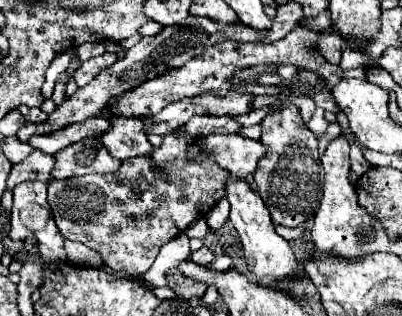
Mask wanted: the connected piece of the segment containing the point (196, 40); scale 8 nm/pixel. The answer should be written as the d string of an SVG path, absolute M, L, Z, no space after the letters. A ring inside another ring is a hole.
M189 16L185 20L181 20L179 24L173 24L173 26L167 26L163 28L161 34L157 36L151 36L151 38L141 38L131 50L127 50L125 58L123 60L117 60L113 66L101 70L85 88L79 88L73 96L67 96L53 112L53 116L49 116L49 120L55 120L55 126L49 128L45 122L43 124L25 124L19 132L17 132L17 138L19 140L29 140L33 134L47 134L47 132L55 132L59 128L65 128L67 124L75 124L75 122L81 122L89 116L95 116L101 108L105 108L113 98L137 88L139 84L143 84L145 80L151 80L151 78L157 78L161 76L163 72L167 70L173 70L173 68L181 68L183 64L187 64L191 58L195 56L201 56L205 48L213 46L213 44L219 44L227 38L233 38L237 42L257 42L257 40L263 40L267 34L259 34L255 32L253 28L247 28L247 26L239 26L235 28L235 34L231 34L229 30L221 30L213 20L209 18L199 18L199 16Z

